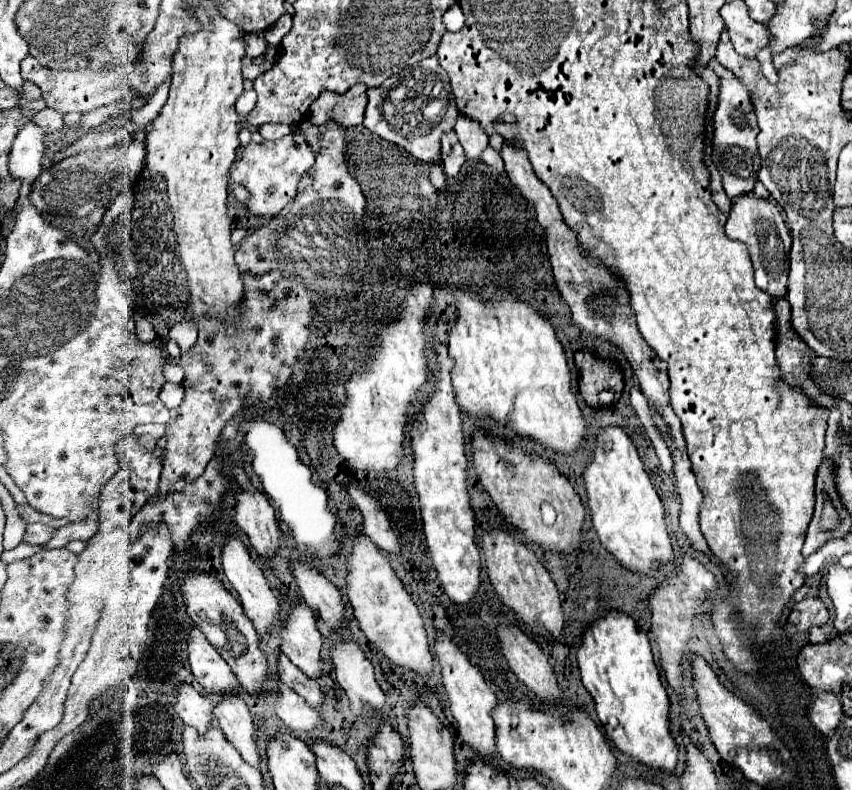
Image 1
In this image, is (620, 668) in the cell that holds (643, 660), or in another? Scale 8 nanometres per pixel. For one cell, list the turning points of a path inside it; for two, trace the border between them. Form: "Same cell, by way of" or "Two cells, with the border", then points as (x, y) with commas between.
Same cell, by way of (642, 656)

